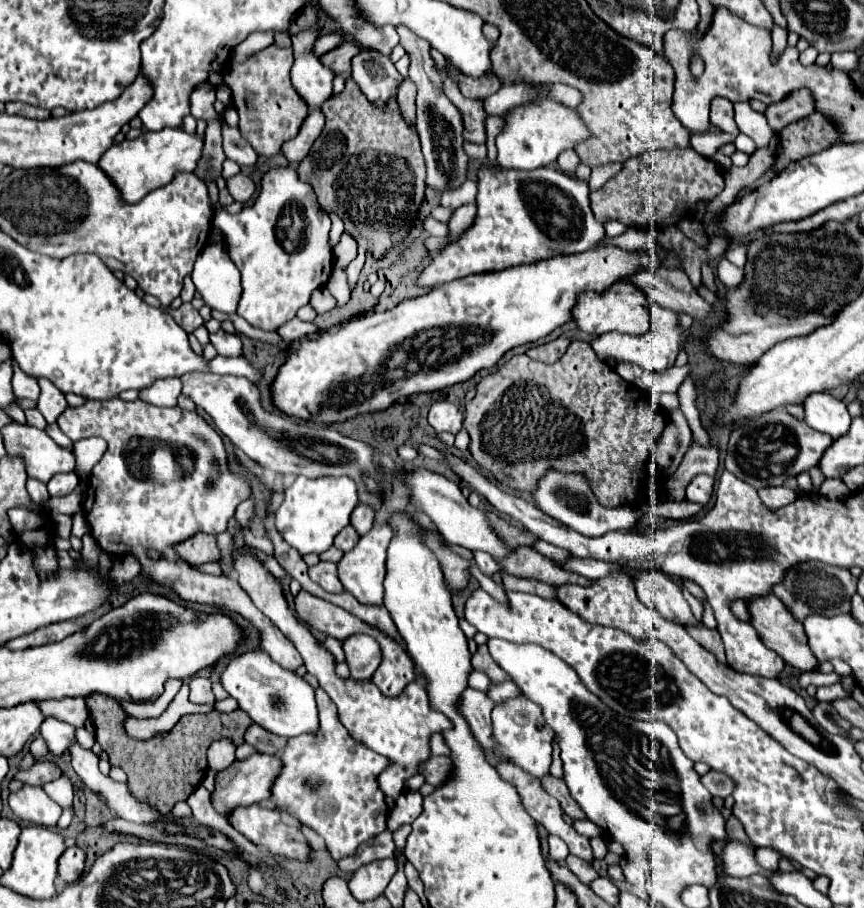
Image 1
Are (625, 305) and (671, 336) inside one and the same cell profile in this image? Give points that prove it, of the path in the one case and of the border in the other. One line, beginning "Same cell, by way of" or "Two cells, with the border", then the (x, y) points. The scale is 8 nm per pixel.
Two cells, with the border (594, 336), (604, 335), (605, 333), (610, 332), (617, 332), (636, 336), (640, 336), (640, 334), (647, 333), (647, 331), (650, 329), (651, 302)

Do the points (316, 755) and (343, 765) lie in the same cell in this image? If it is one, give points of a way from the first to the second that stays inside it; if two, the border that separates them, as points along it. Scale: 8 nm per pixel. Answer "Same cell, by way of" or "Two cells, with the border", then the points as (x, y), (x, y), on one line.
Same cell, by way of (328, 756)

